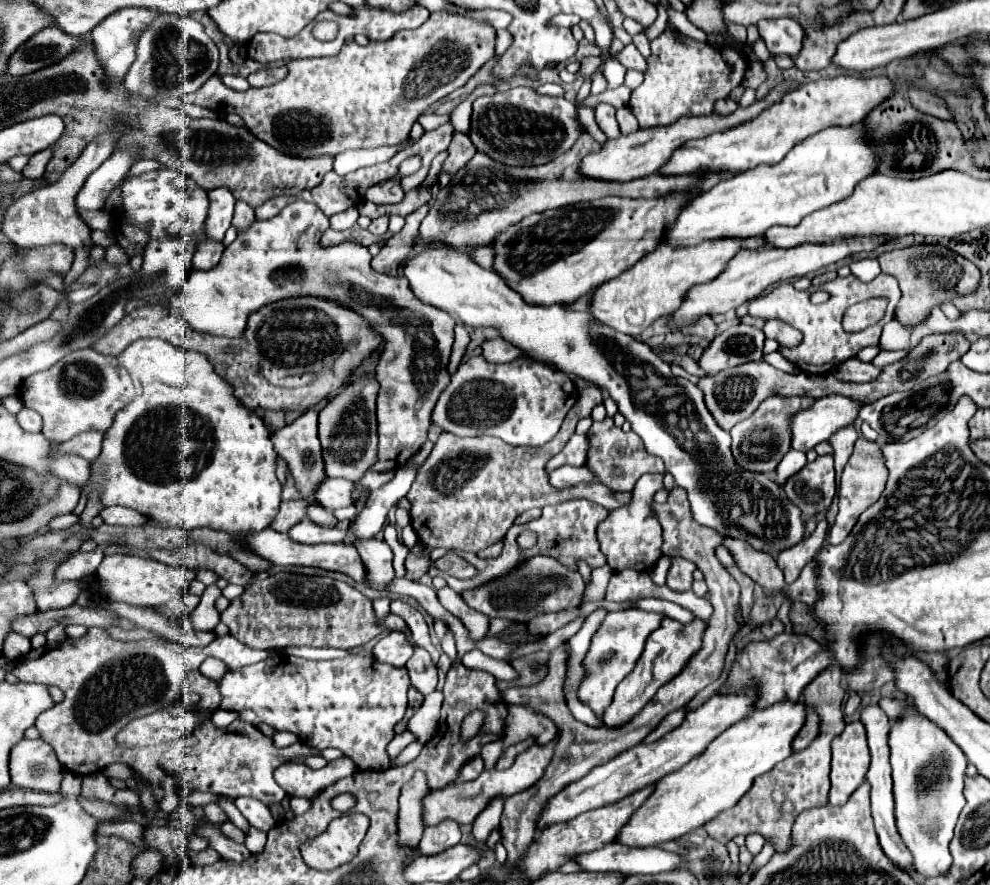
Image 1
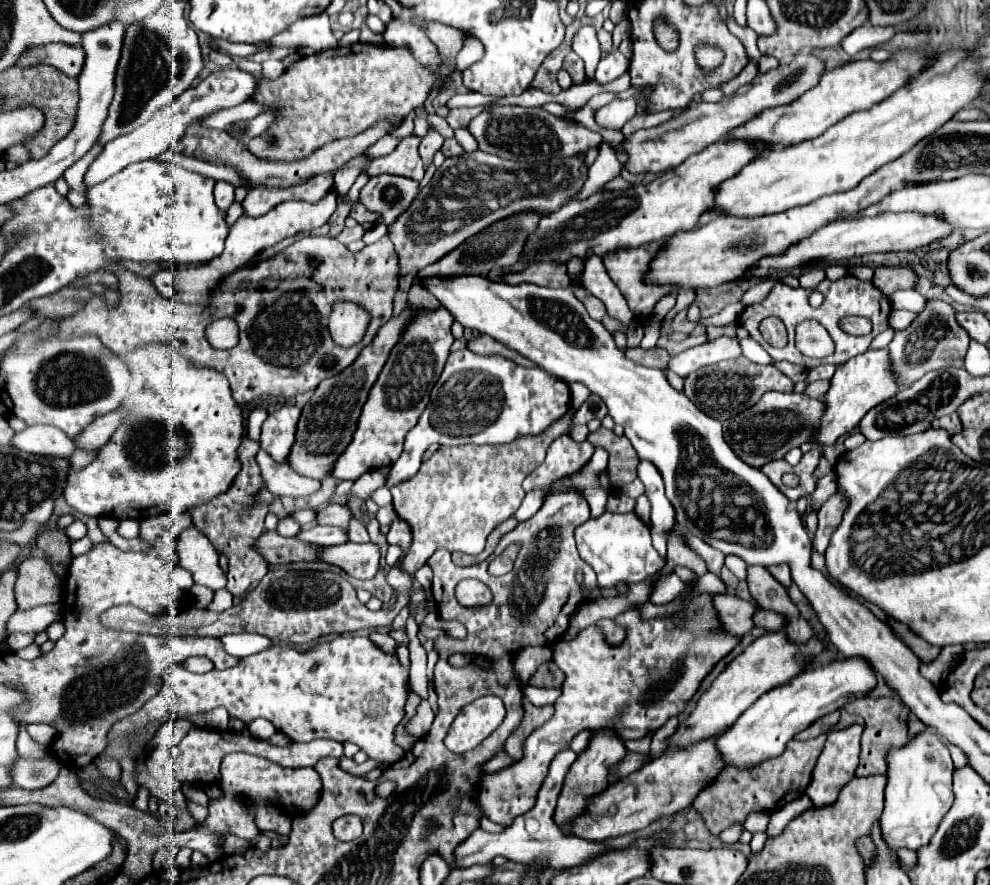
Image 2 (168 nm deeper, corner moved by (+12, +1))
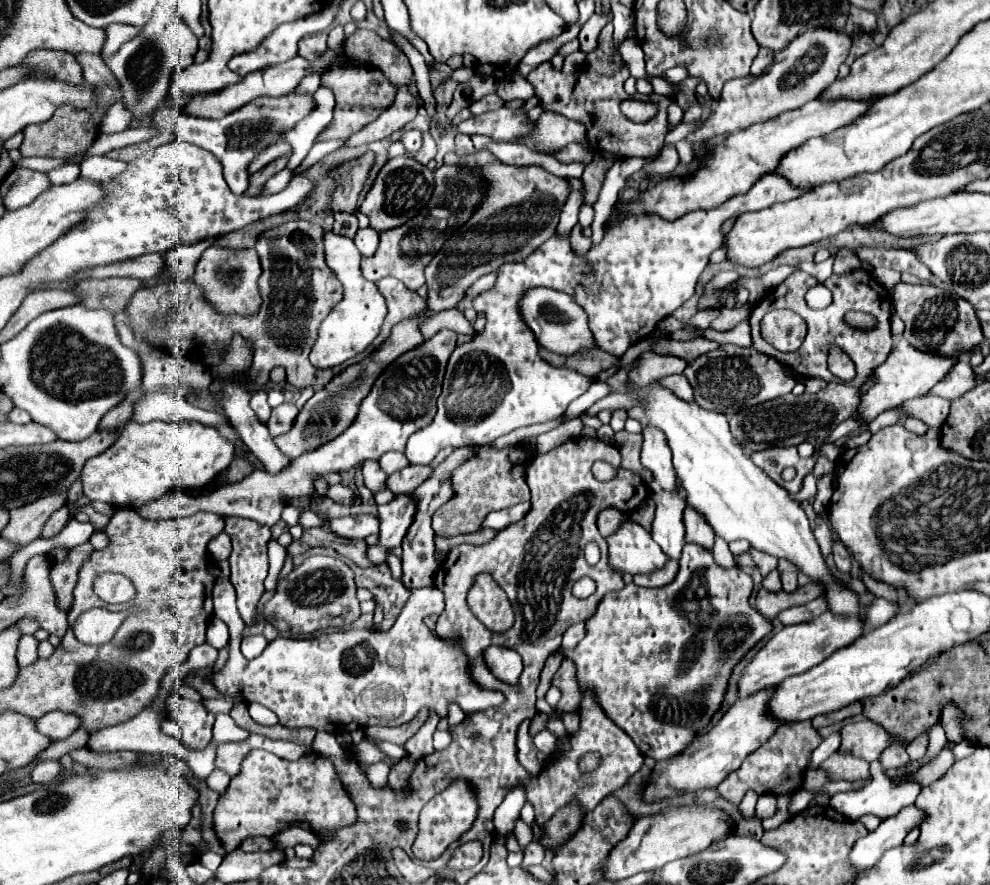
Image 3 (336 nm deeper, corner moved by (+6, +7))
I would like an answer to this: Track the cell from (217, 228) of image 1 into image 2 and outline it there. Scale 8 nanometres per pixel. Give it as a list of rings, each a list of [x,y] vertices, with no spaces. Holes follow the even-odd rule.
[[[216,182],[216,186],[214,186],[214,202],[222,212],[226,212],[228,206],[234,202],[234,186],[228,184],[228,182]]]

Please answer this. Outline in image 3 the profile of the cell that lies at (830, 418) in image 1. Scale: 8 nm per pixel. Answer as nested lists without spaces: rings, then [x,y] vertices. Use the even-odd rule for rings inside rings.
[[[900,338],[898,346],[890,352],[886,362],[878,368],[878,374],[874,374],[874,378],[864,386],[858,412],[864,414],[866,422],[870,422],[874,416],[878,416],[880,412],[888,408],[894,408],[896,404],[902,404],[910,398],[926,396],[940,380],[944,380],[944,376],[948,376],[948,372],[952,370],[952,364],[956,364],[956,358],[936,356],[936,352],[920,352],[918,348],[912,348],[908,340]]]

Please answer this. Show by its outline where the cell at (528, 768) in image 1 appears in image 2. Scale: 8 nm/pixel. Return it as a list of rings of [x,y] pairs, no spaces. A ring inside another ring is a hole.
[[[708,594],[698,596],[694,604],[686,606],[682,612],[686,614],[684,630],[674,628],[670,616],[642,622],[638,608],[616,616],[616,622],[628,628],[628,636],[620,646],[608,646],[594,626],[582,630],[578,638],[570,642],[558,642],[552,658],[566,674],[566,680],[562,684],[562,696],[554,704],[556,712],[524,740],[524,754],[518,762],[500,772],[482,774],[472,798],[484,816],[500,826],[510,826],[516,816],[528,812],[536,802],[552,758],[570,748],[578,732],[600,730],[606,724],[614,724],[624,740],[638,740],[648,732],[656,732],[670,716],[678,716],[684,710],[684,704],[696,694],[702,678],[740,638],[720,632]],[[624,710],[636,710],[636,724],[628,724]]]

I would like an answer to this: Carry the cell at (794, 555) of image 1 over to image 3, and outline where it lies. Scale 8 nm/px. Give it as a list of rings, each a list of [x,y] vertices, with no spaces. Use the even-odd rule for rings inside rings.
[[[780,560],[778,564],[778,572],[782,576],[782,590],[784,592],[794,592],[798,588],[796,584],[796,576],[798,576],[798,568],[790,562],[790,560]]]

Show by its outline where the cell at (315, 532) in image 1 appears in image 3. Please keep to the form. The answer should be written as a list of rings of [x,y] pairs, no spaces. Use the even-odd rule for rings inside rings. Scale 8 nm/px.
[[[350,514],[344,518],[332,518],[330,528],[342,538],[366,538],[370,534],[378,534],[378,516],[376,514]]]

